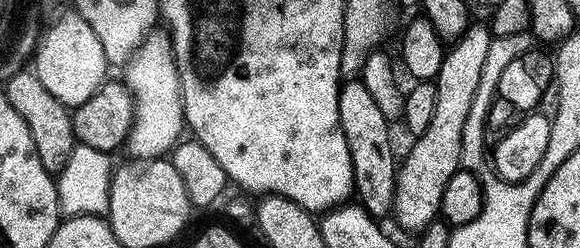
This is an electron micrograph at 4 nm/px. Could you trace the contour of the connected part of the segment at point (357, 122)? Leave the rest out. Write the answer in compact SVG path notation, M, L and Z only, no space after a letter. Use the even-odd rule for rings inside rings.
M363 78L345 82L338 97L338 117L342 125L342 133L346 137L346 149L350 149L350 161L354 169L354 195L359 206L369 215L381 217L392 210L392 202L396 196L396 173L398 155L392 152L392 143L388 140L388 120L378 109L378 101L370 97L370 89L366 89Z

